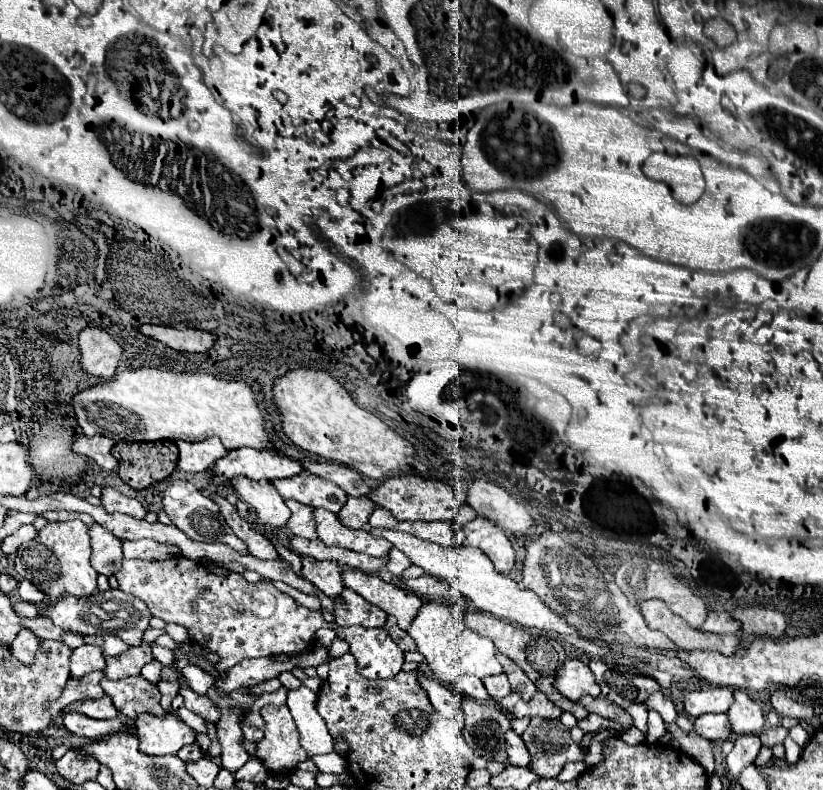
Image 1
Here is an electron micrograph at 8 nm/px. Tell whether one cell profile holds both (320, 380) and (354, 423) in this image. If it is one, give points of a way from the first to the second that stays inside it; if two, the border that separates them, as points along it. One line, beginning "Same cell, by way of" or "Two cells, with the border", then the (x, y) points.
Same cell, by way of (332, 416)

